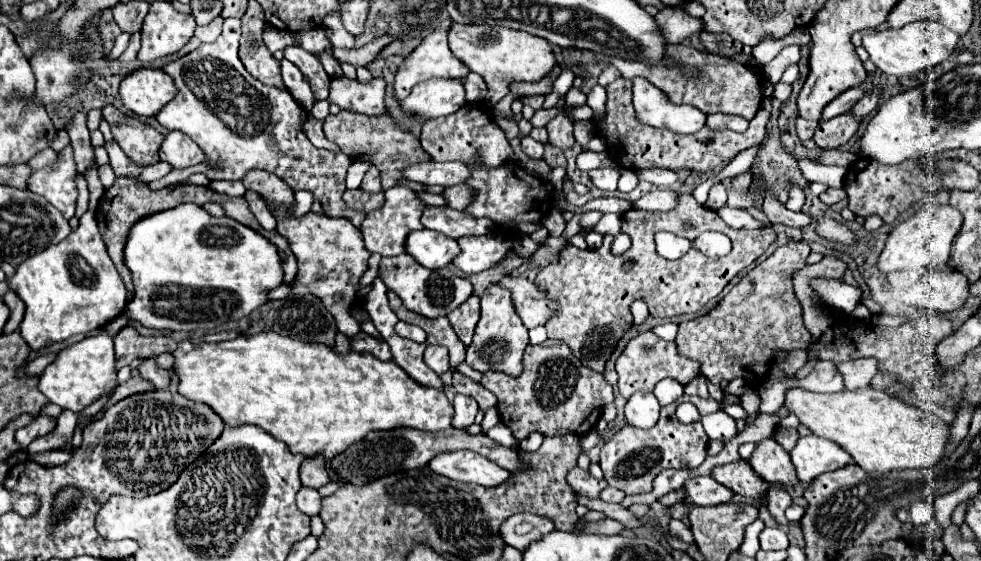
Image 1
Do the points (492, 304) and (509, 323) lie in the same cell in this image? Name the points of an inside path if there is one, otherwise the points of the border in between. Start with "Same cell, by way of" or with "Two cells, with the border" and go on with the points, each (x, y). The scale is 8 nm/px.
Same cell, by way of (501, 314)

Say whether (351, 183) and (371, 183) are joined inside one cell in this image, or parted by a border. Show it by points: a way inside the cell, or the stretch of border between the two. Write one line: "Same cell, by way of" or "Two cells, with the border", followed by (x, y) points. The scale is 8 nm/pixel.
Two cells, with the border (361, 189), (364, 174), (366, 174), (368, 168), (370, 168), (371, 165)

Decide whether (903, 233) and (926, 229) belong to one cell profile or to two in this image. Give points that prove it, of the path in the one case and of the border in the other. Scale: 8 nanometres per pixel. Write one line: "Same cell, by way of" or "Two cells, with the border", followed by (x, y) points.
Same cell, by way of (913, 235)

